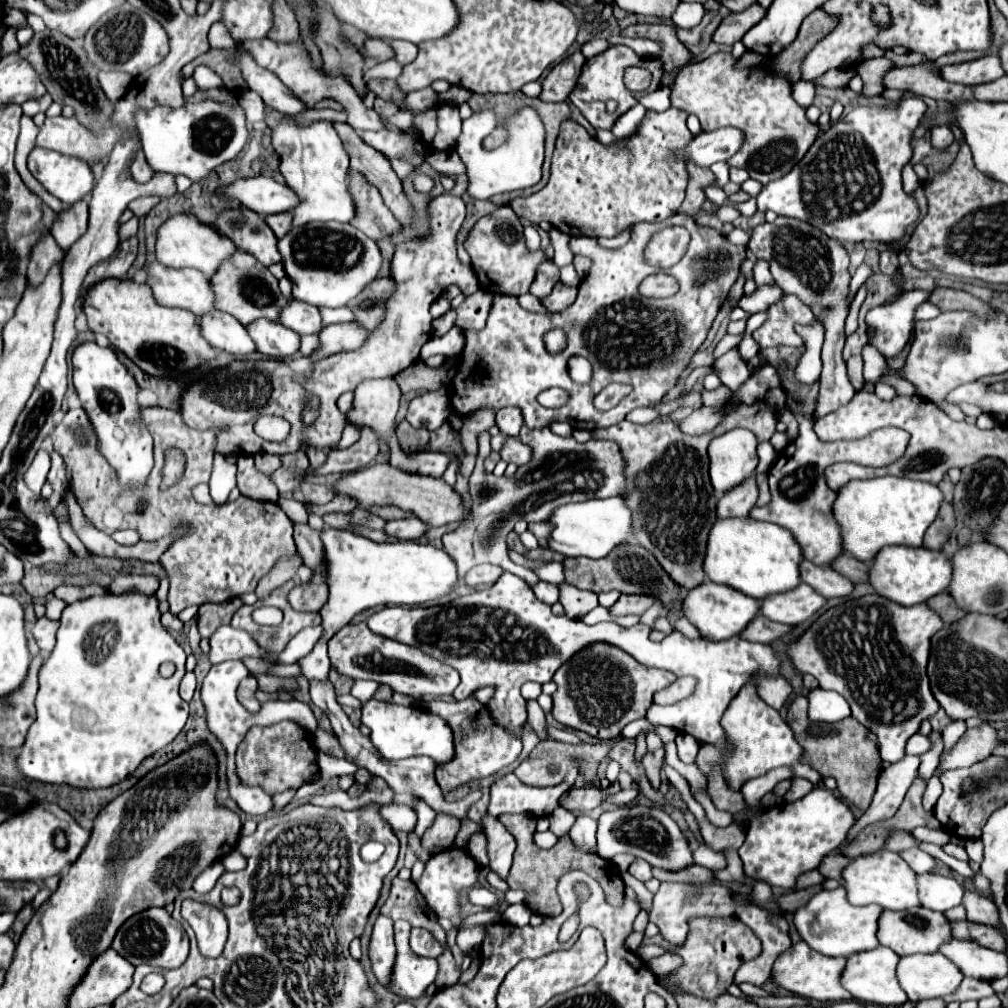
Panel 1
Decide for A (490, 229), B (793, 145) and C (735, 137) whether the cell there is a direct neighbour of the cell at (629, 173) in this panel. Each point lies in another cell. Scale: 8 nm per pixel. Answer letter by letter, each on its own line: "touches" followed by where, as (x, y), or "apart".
A: touches (514, 211)
B: touches (680, 109)
C: touches (680, 147)

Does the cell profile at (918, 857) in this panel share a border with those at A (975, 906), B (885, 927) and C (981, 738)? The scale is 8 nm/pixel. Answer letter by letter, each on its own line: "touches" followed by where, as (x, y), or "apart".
A: apart
B: apart
C: apart

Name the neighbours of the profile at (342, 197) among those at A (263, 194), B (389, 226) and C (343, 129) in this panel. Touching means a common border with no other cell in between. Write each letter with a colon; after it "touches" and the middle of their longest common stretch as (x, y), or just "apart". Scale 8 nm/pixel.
A: touches (293, 193)
B: touches (351, 196)
C: touches (342, 145)

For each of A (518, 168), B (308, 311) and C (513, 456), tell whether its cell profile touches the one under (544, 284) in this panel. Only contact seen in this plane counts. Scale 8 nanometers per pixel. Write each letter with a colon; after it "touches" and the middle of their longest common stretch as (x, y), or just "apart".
A: apart
B: apart
C: apart

